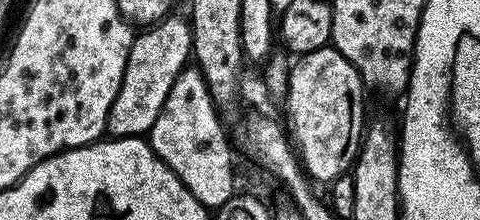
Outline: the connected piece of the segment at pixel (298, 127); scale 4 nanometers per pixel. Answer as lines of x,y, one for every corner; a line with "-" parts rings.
330,44
299,57
291,67
288,77
288,92
284,97
288,114
288,130
295,144
304,172
313,180
330,184
345,175
355,163
366,126
364,116
366,89
353,64

